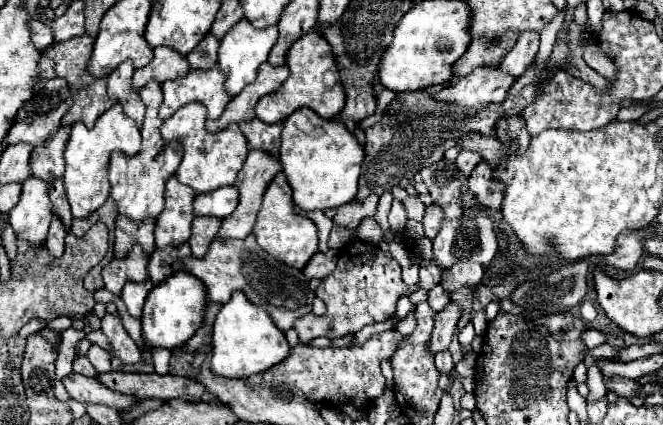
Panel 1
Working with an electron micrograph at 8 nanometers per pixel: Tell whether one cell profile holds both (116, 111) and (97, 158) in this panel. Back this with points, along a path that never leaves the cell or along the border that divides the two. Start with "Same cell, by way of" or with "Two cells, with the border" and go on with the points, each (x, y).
Same cell, by way of (106, 132)

